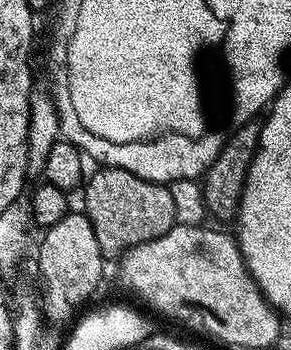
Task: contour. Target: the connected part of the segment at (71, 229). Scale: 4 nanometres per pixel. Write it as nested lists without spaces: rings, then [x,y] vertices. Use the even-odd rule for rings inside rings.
[[[69,212],[66,217],[59,219],[59,223],[44,230],[43,236],[45,238],[37,249],[37,273],[41,276],[41,312],[50,326],[68,326],[82,312],[81,304],[100,287],[107,257],[102,253],[99,239],[95,239],[95,231],[84,212]]]

